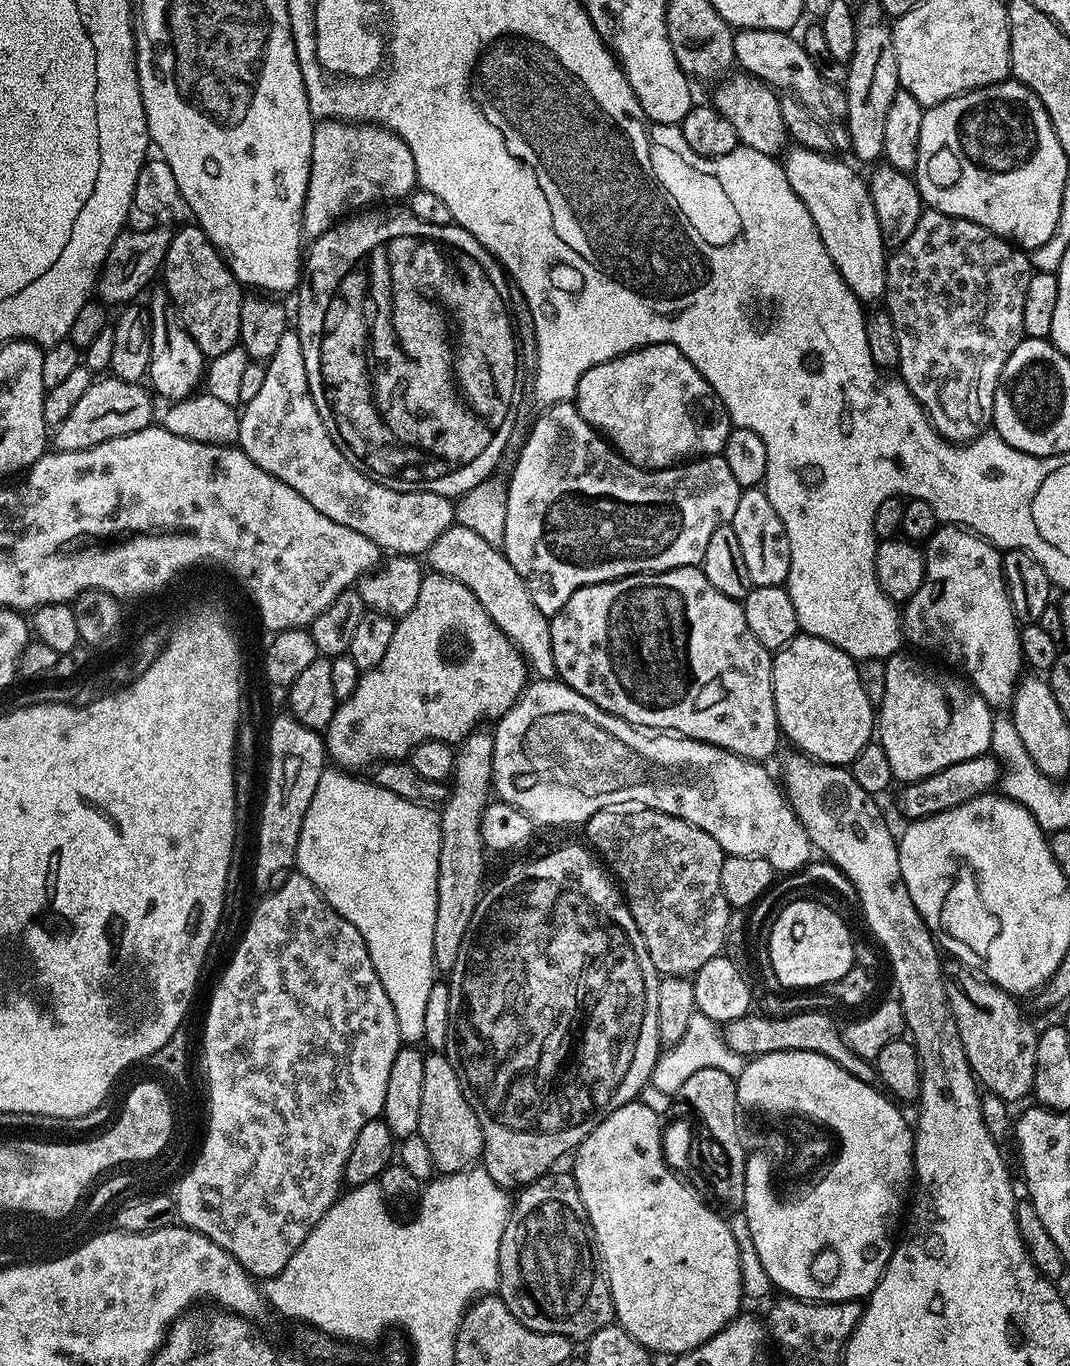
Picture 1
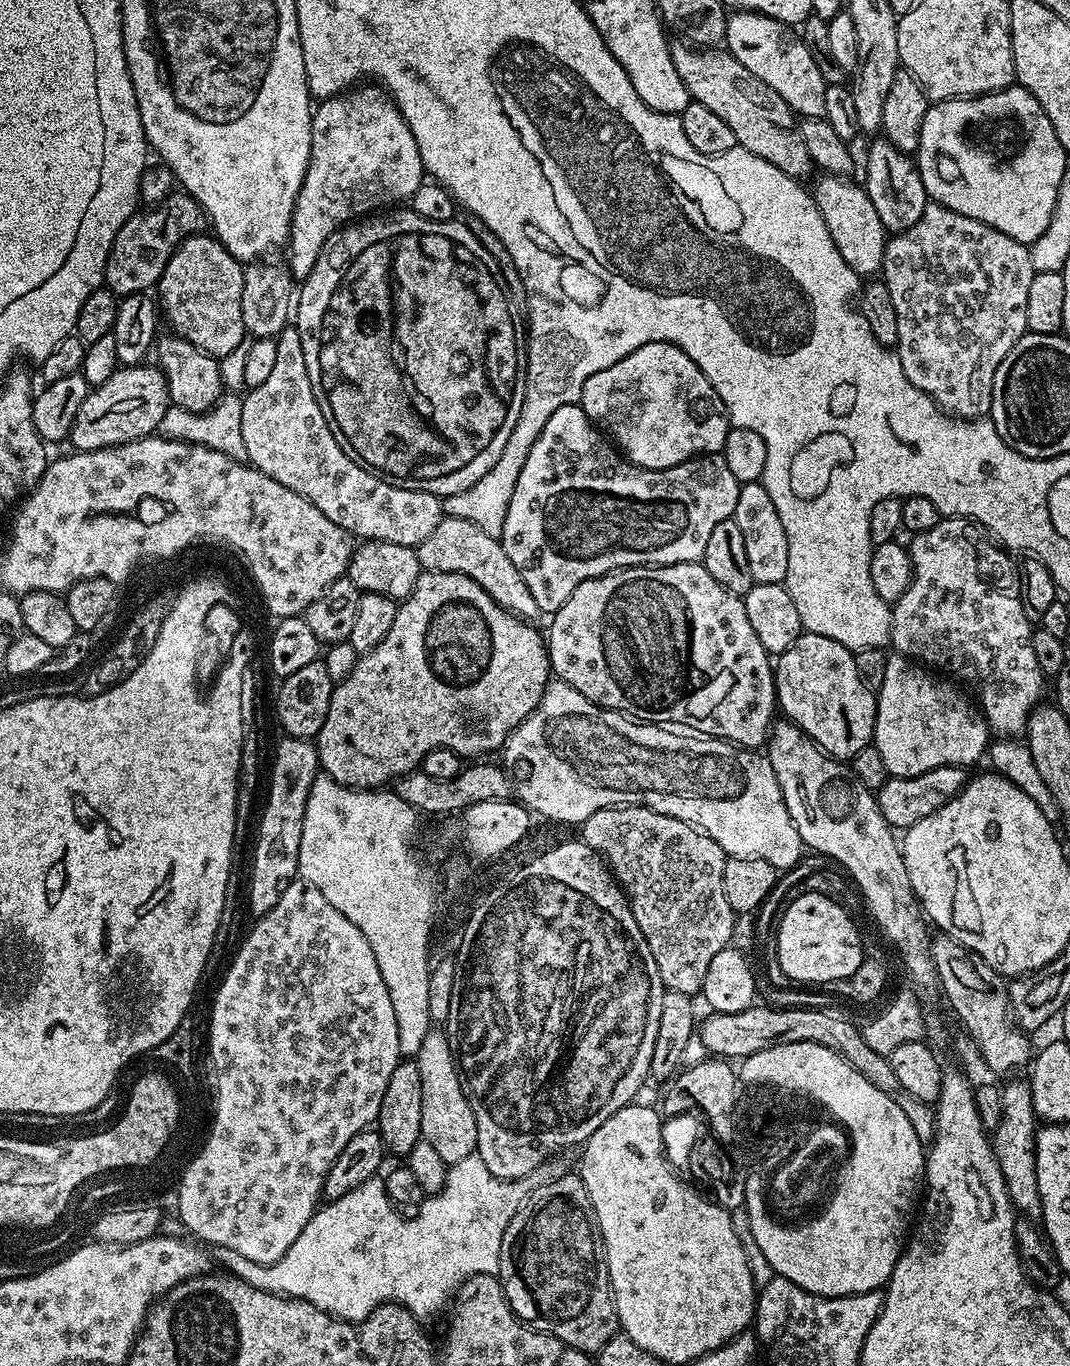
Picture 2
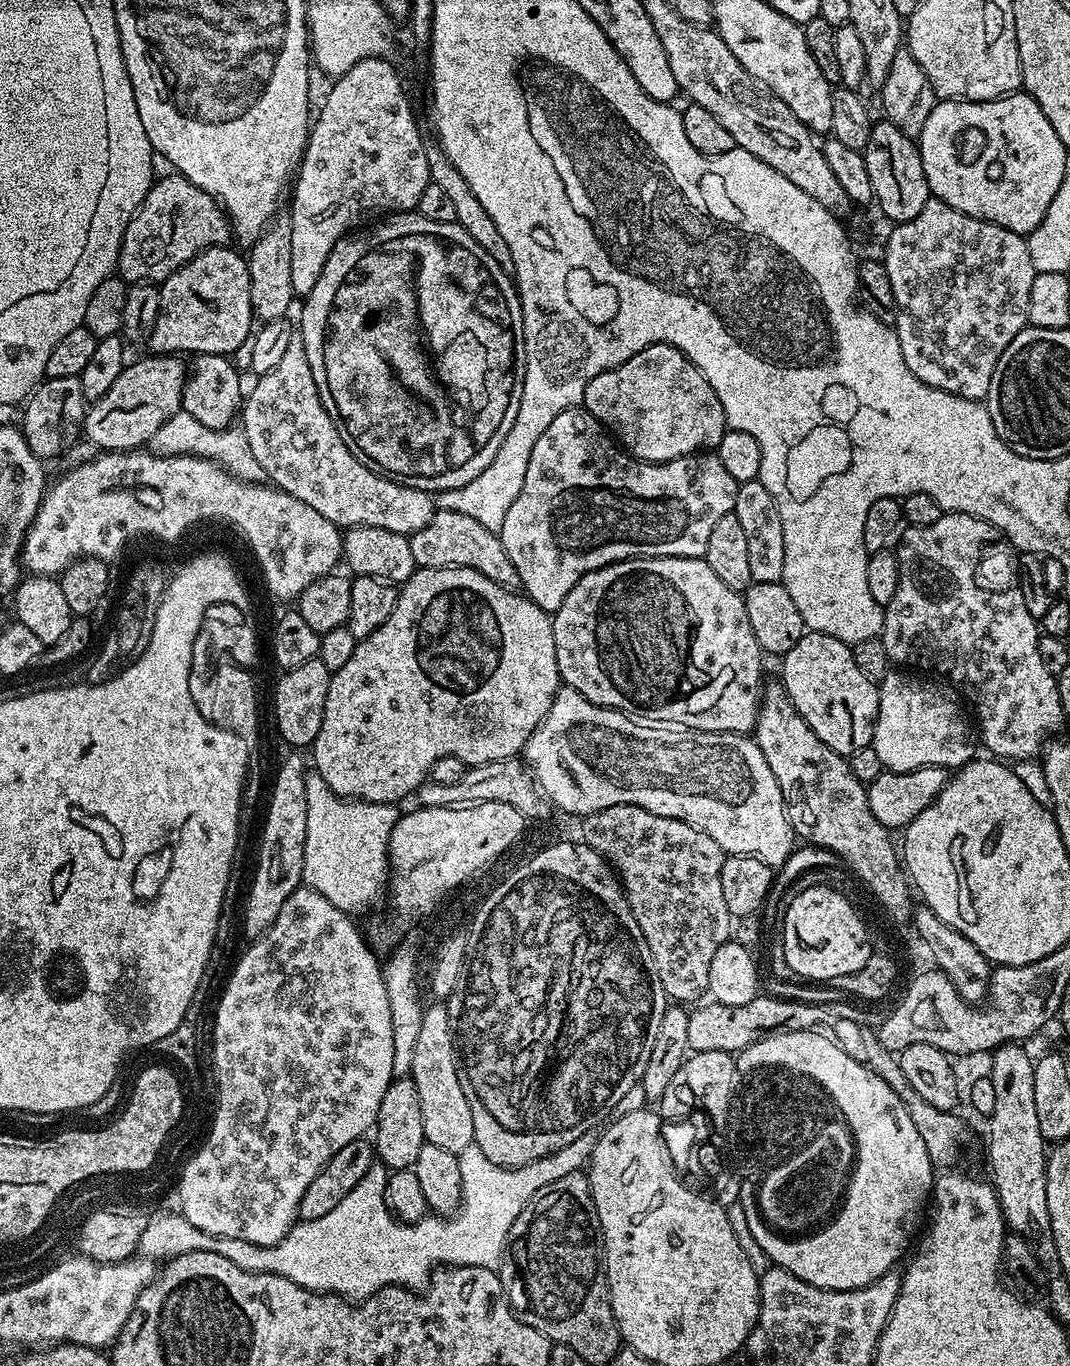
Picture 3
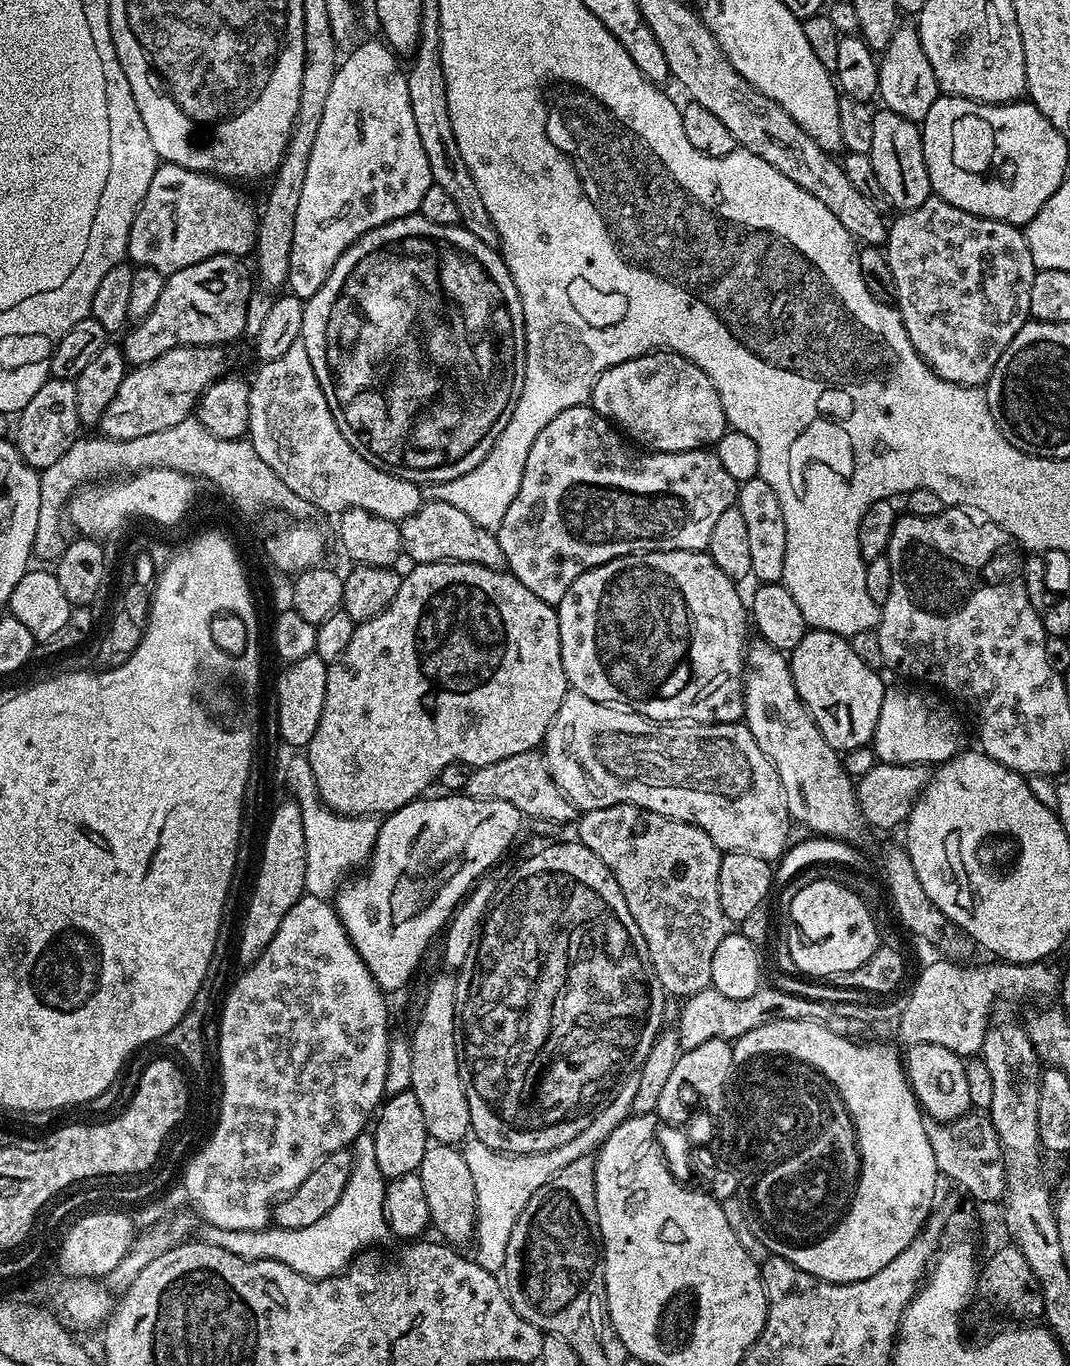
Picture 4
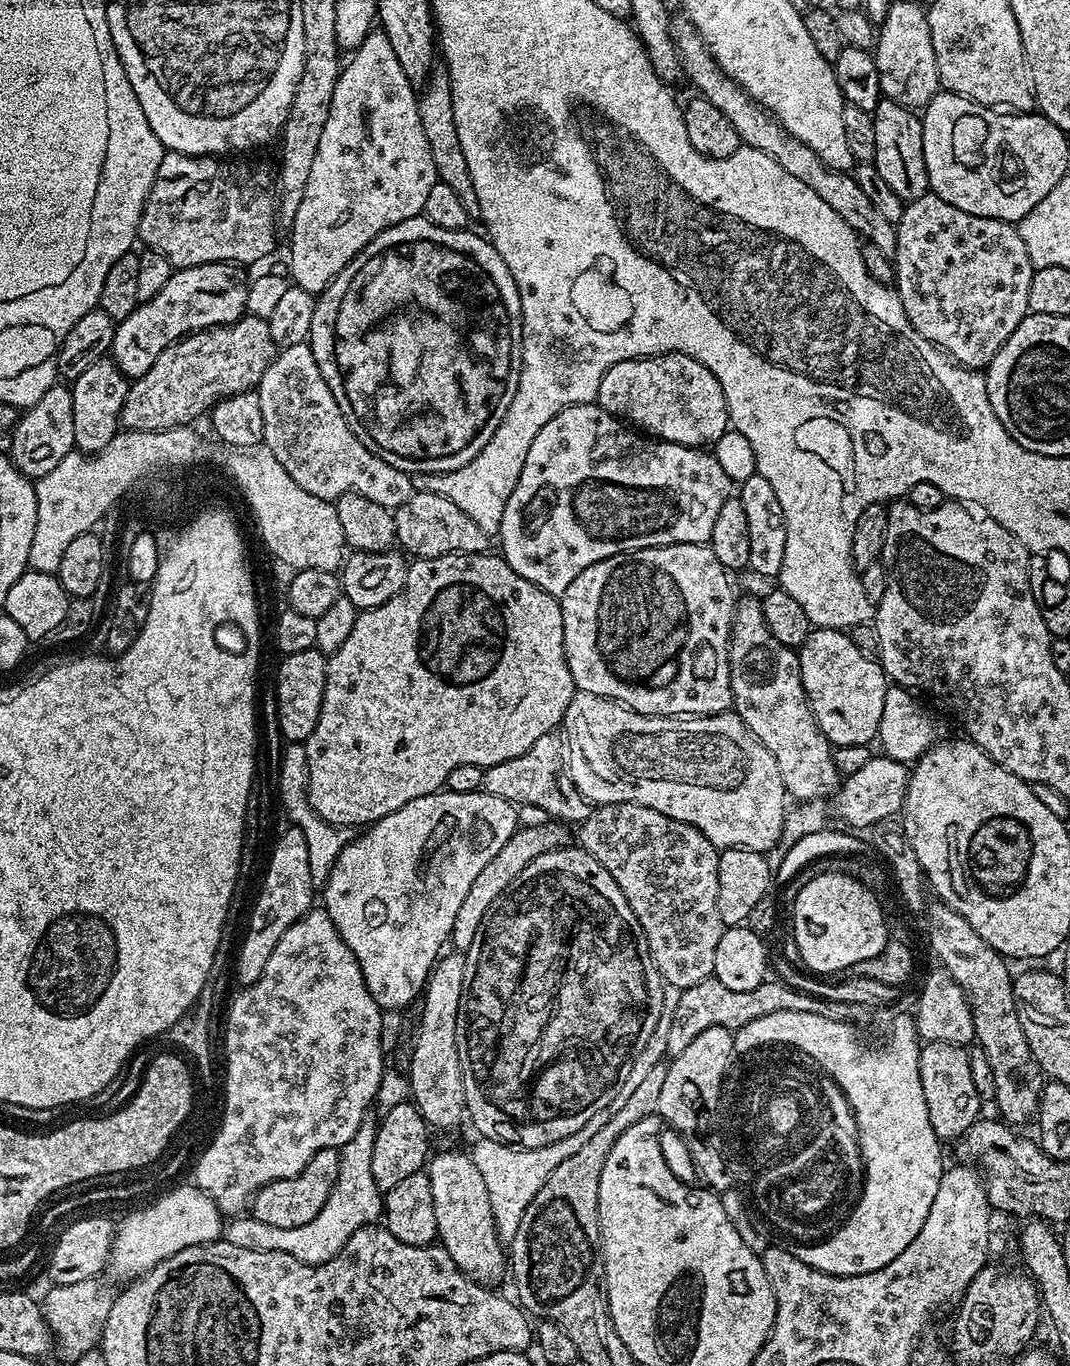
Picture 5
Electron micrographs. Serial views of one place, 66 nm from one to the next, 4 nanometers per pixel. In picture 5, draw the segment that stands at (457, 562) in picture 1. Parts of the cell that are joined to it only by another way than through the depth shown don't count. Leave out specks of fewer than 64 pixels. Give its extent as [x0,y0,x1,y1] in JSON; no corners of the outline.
[394,491,490,560]

